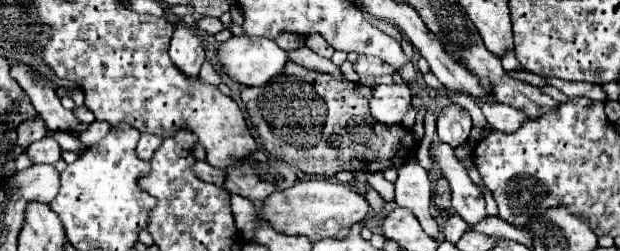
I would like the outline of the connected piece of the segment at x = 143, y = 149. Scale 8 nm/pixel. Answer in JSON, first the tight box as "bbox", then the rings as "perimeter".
{"bbox":[136,134,162,160],"perimeter":[[[142,134],[140,142],[138,142],[138,148],[136,148],[138,158],[150,160],[160,144],[162,144],[162,138],[156,138],[156,136],[150,136],[150,134]]]}

